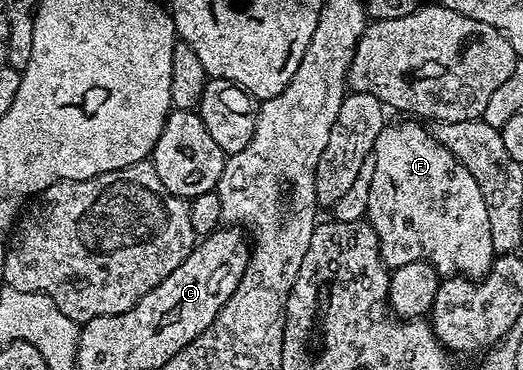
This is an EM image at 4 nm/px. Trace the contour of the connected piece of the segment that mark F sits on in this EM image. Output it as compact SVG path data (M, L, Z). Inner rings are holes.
M403 122L407 123L384 125L373 152L373 181L369 185L365 218L377 233L383 264L394 269L410 263L431 263L440 277L466 275L468 279L482 279L497 256L493 236L489 233L489 209L485 209L481 188L473 181L473 173L469 173L469 169L465 169L465 165L461 165L428 128L426 131L422 122Z

